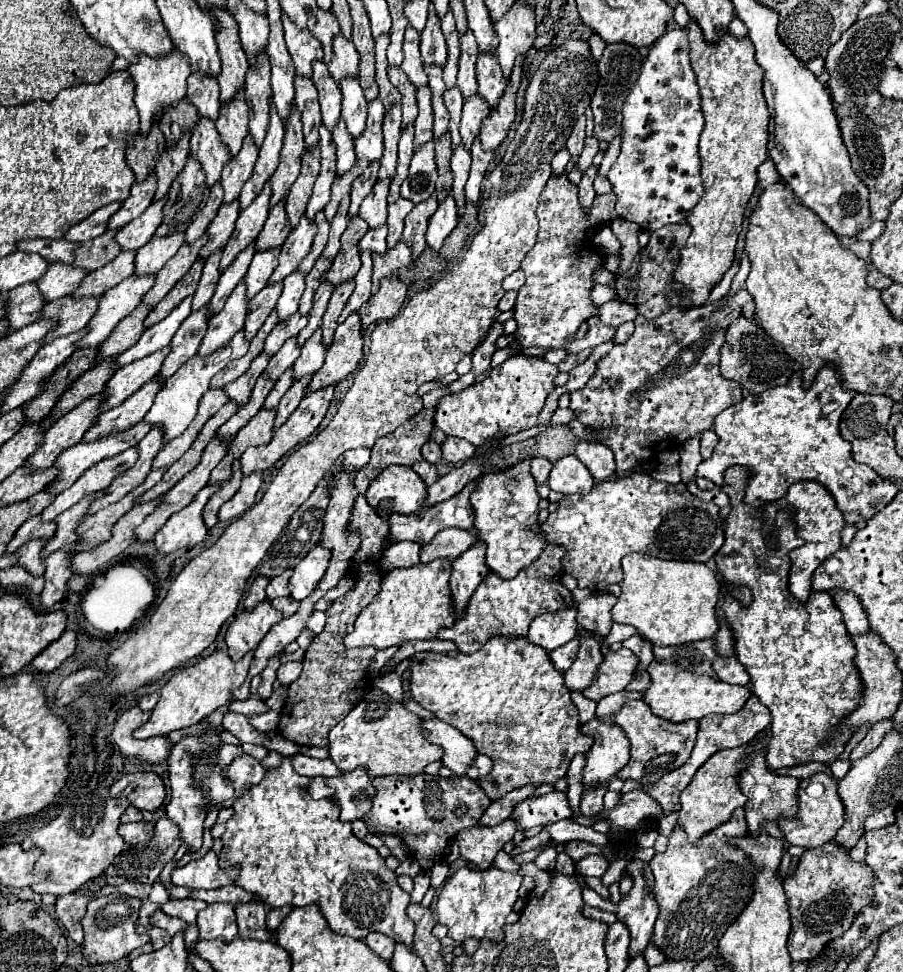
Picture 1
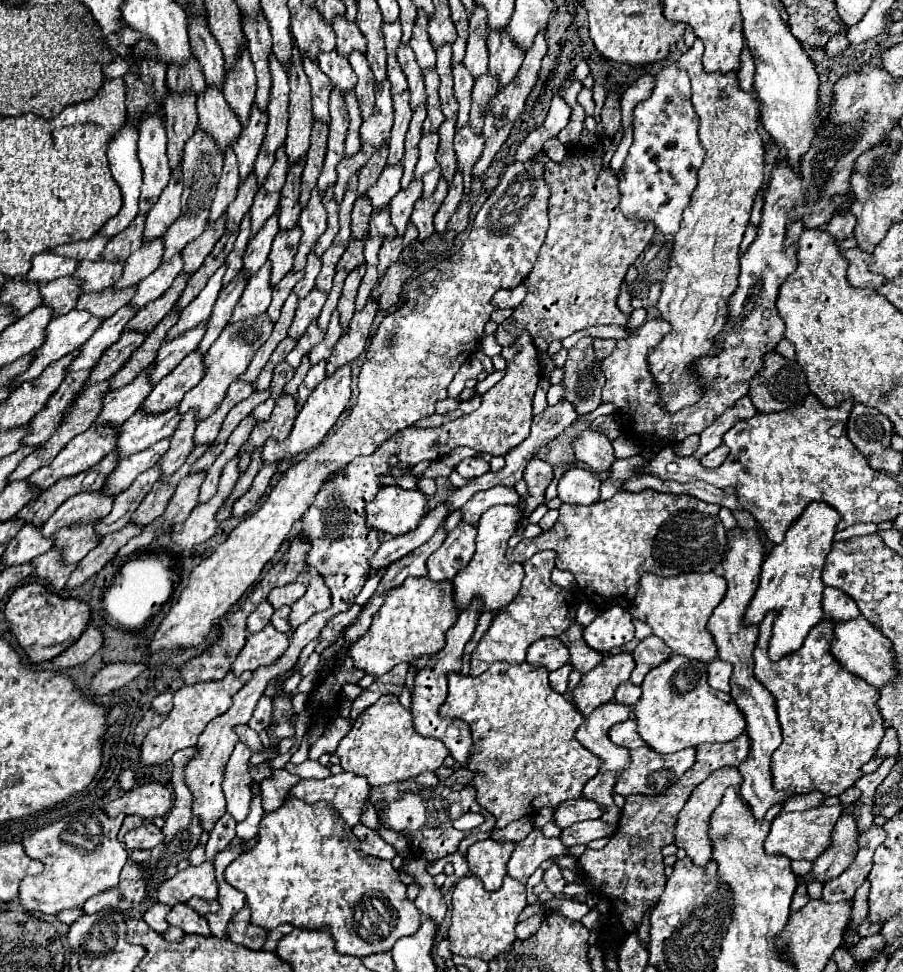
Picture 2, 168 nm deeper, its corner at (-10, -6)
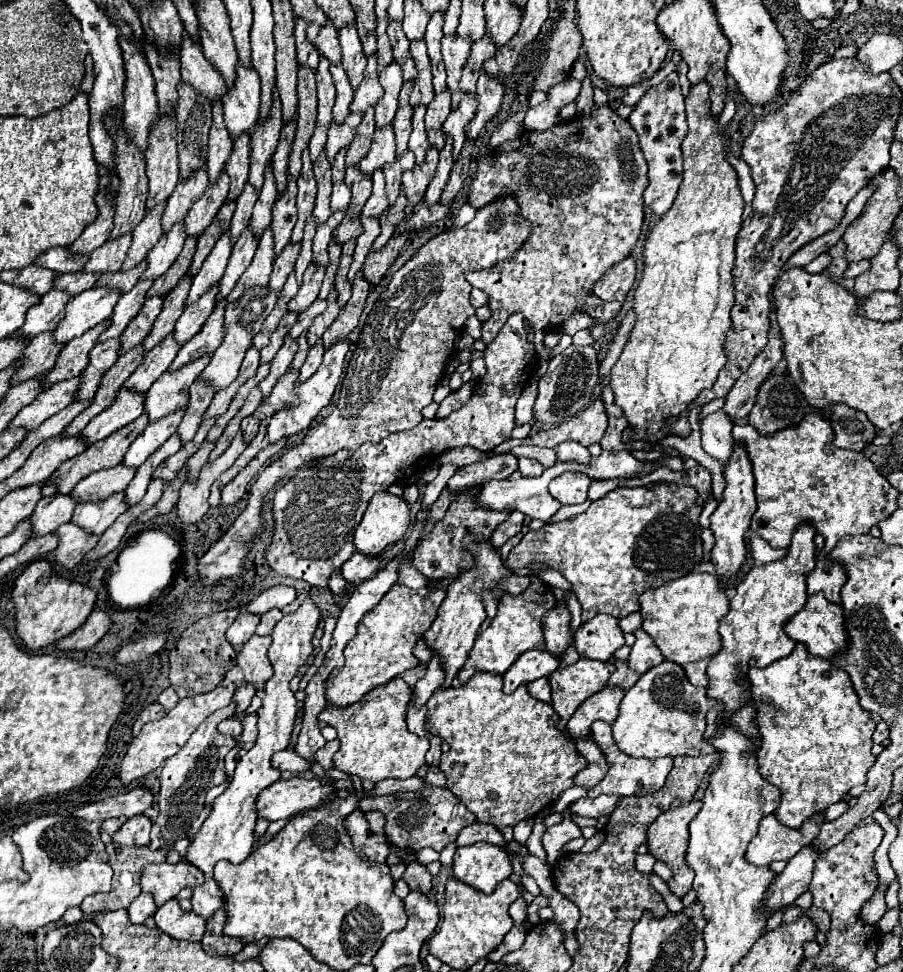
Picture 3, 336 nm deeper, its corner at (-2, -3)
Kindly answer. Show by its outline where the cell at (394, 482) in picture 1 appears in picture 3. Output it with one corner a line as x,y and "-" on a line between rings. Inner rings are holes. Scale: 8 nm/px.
377,492
371,498
363,520
355,532
355,550
365,556
379,556
387,546
403,538
409,526
409,506
403,498
389,492

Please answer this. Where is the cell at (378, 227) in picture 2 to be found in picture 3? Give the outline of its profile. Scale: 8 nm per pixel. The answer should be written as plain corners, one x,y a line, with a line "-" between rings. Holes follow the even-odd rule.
383,170
373,172
373,192
369,200
363,206
363,216
377,216
381,218
387,212
387,196
385,196
385,180
383,180

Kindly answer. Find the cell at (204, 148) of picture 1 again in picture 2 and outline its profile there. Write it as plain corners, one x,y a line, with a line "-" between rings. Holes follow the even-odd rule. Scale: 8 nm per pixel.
207,87
207,91
197,97
197,113
199,127
203,127
203,131
207,131
211,139
215,139
215,143
219,143
219,151
223,151
225,155
227,147
235,143
243,127
225,103
223,93

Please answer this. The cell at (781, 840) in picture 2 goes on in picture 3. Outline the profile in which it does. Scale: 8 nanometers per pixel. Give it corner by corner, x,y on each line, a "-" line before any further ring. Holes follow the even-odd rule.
769,814
761,820
759,830
751,844
747,846
745,860
755,866
767,866
775,860
791,860
801,848
811,844
811,840
819,834
823,820
821,816
813,816
803,822
799,830
783,826
775,814

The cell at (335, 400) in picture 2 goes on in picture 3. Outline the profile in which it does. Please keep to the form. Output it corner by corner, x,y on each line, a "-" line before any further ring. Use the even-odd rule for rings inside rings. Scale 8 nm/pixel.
343,338
339,342
335,342
335,346
331,346
329,350
325,350
325,356
323,356
323,364
319,366
319,370
307,378
305,382
297,384
297,398
299,398
299,404
297,406
289,406
289,408
283,408
283,410
277,410
275,416
271,416
271,422
267,426
267,436
269,436
269,442
277,442
279,438
283,436
291,436
291,434
297,434
305,428
309,428
311,420
319,414
321,408
325,408
331,398
333,398
333,392
339,384
339,378
341,378
341,372
343,372
343,360
345,360
345,354
349,350
349,340

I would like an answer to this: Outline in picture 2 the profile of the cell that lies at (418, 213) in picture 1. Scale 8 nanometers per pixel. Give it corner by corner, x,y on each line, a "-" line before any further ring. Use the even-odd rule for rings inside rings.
441,179
435,193
429,197
429,199
419,199
415,203
415,209
413,209
413,215
411,215
411,223
417,227
419,231
419,241
425,241
427,237
431,237
435,233
435,227
433,227
433,217
435,217
435,211
439,211
439,203
443,203
443,197
447,197
447,181

